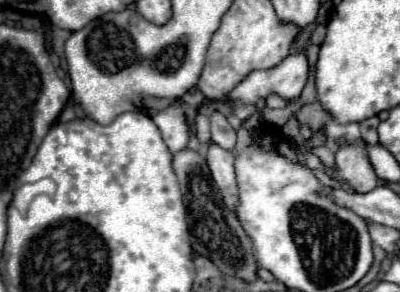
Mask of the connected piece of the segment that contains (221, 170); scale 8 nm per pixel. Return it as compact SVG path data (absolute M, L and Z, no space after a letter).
M210 144L206 162L210 166L212 178L216 186L222 190L226 206L232 210L238 204L238 188L236 188L236 174L234 174L234 154L230 150L220 148L218 144Z

